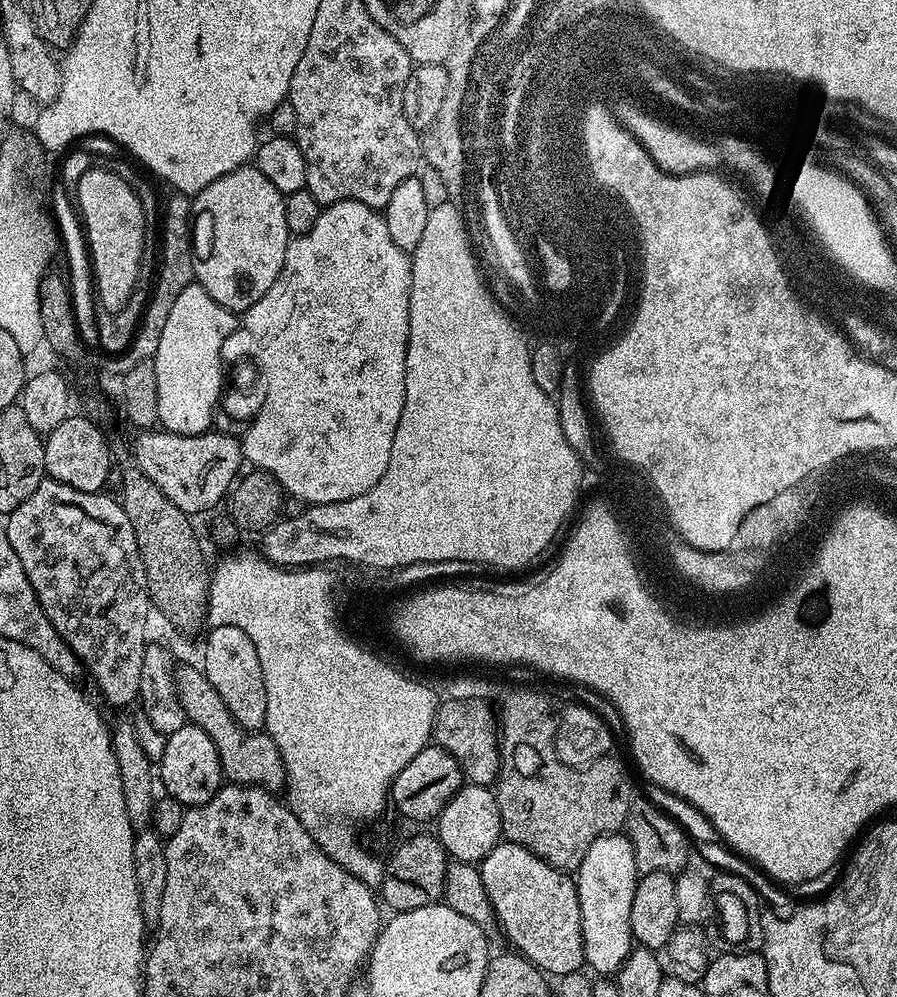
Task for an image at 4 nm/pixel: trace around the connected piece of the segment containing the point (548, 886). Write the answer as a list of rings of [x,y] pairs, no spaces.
[[[501,842],[479,865],[482,886],[490,894],[499,927],[504,928],[515,951],[541,972],[561,978],[585,967],[582,910],[576,881],[567,872],[550,866],[521,844]]]

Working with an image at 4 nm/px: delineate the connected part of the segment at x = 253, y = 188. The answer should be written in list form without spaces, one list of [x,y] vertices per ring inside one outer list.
[[[254,166],[222,174],[194,196],[192,255],[195,283],[201,284],[226,310],[237,314],[248,311],[278,278],[284,265],[290,233],[286,226],[284,195],[274,190]]]

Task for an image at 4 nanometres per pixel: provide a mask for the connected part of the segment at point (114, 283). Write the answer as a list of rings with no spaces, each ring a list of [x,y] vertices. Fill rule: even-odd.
[[[95,166],[77,180],[74,204],[82,221],[82,232],[90,257],[94,296],[104,312],[117,312],[126,306],[130,294],[138,287],[140,259],[144,256],[142,204],[123,175]]]

